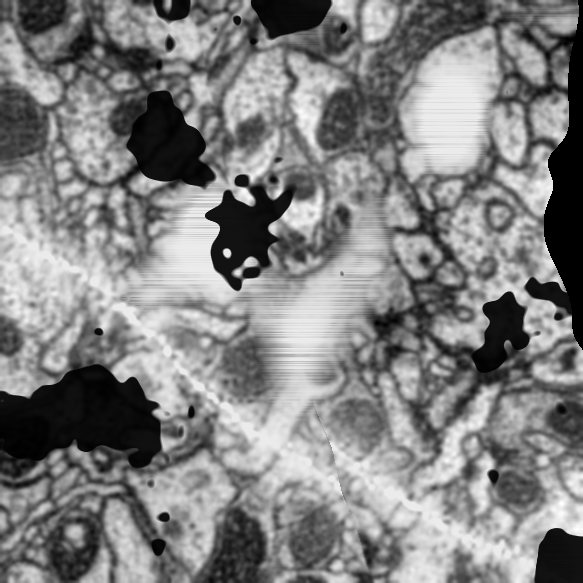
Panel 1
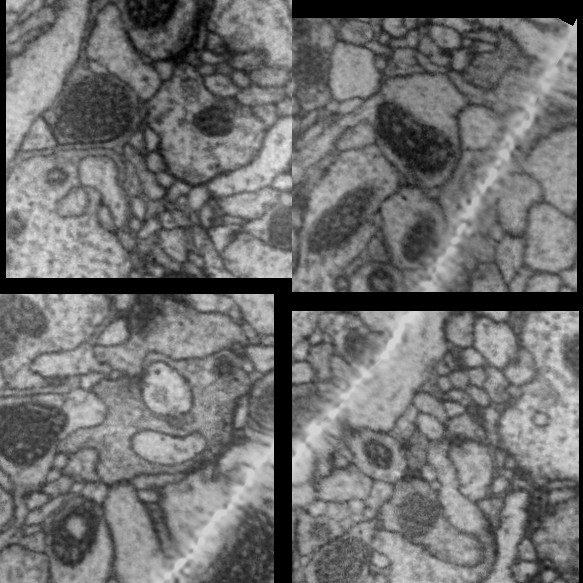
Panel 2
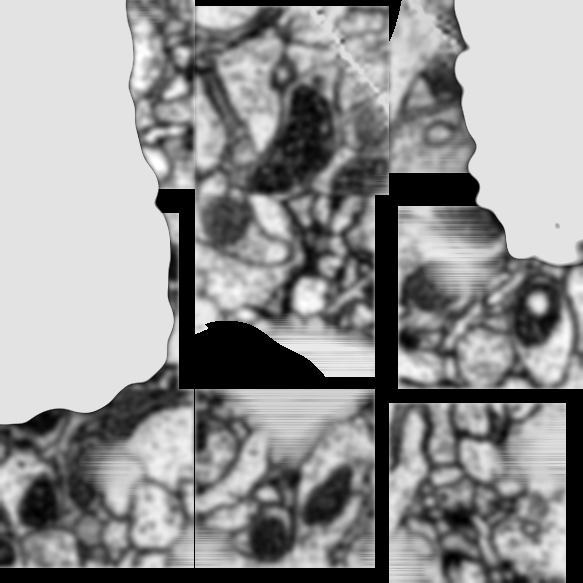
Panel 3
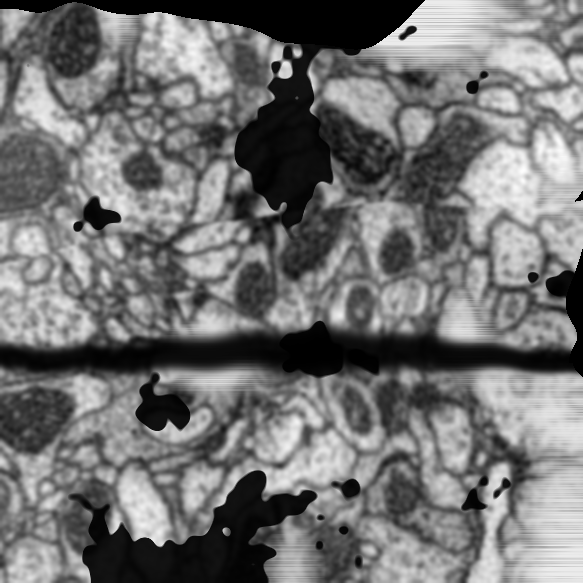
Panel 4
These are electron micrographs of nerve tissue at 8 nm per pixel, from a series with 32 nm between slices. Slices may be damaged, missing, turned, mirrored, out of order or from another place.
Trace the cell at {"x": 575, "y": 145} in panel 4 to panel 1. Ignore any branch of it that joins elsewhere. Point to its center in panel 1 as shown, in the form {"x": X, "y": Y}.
{"x": 568, "y": 24}

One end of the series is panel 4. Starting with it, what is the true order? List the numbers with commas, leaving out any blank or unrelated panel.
4, 2, 3, 1

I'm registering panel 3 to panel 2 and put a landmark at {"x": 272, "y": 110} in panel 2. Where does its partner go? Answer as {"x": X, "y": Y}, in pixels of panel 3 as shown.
{"x": 244, "y": 422}

